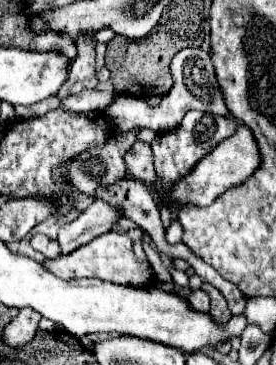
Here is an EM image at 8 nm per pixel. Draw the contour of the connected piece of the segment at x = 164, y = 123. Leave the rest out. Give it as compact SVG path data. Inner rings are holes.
M187 47L183 51L179 51L173 61L171 61L171 73L175 79L173 89L161 97L161 103L157 107L149 107L147 102L141 98L119 97L113 107L107 107L105 113L111 119L111 123L115 125L117 131L131 131L133 127L143 127L143 129L151 129L155 133L159 131L171 131L175 127L179 127L183 115L189 109L199 109L205 113L213 113L213 115L223 115L223 117L231 117L223 93L219 89L217 77L215 77L215 69L211 63L211 55L199 47Z

